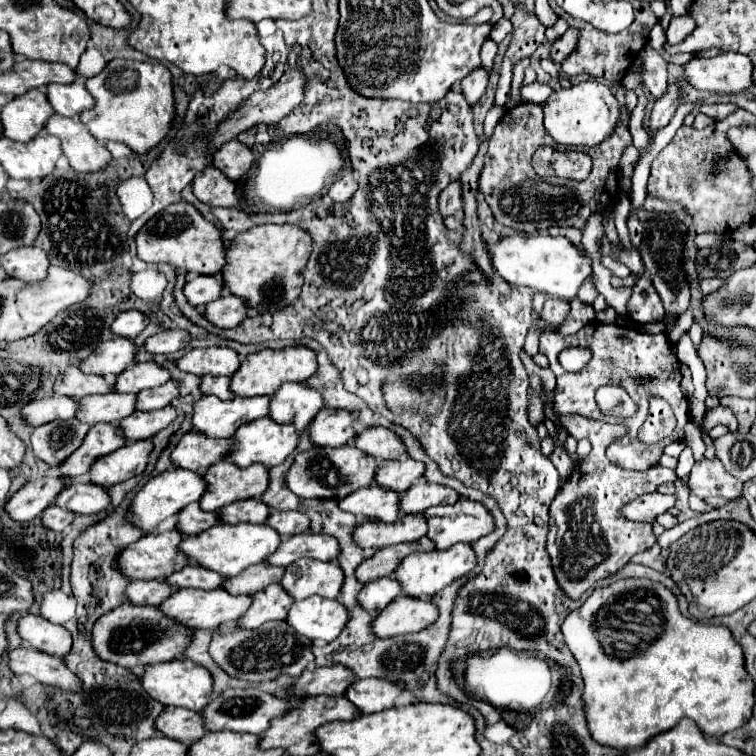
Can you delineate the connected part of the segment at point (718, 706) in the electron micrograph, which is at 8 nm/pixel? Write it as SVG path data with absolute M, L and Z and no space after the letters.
M631 578L631 580L619 580L619 582L613 582L611 586L605 586L605 588L597 588L587 600L585 604L579 608L579 610L573 610L563 626L563 636L565 636L565 642L571 650L571 654L575 656L579 668L581 668L581 678L583 678L583 692L581 692L581 700L583 700L583 712L585 712L585 720L587 720L587 728L593 736L593 740L597 740L599 744L605 744L609 748L639 748L643 746L649 738L661 734L661 732L667 732L671 728L675 728L679 724L681 718L691 718L703 734L707 736L723 736L731 730L737 730L741 728L741 724L745 724L749 720L749 714L753 712L753 706L755 706L755 698L753 698L753 680L751 676L747 674L745 670L745 664L743 664L743 652L741 652L741 646L733 640L729 628L725 626L713 626L713 624L697 624L689 618L685 618L681 612L679 612L679 606L677 606L677 598L671 590L667 590L665 586L657 584L657 582L651 582L651 580L639 580L639 578Z

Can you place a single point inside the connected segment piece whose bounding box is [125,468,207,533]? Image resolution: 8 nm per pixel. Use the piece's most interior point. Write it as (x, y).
(166, 494)

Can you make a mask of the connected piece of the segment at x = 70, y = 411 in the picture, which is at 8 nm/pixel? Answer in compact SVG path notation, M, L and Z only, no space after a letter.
M53 394L49 398L29 402L21 412L21 420L25 420L27 426L35 428L35 426L53 422L53 420L73 418L75 414L77 414L77 404L73 398Z

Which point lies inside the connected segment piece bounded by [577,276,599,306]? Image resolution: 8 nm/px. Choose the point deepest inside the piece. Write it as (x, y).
(588, 293)

